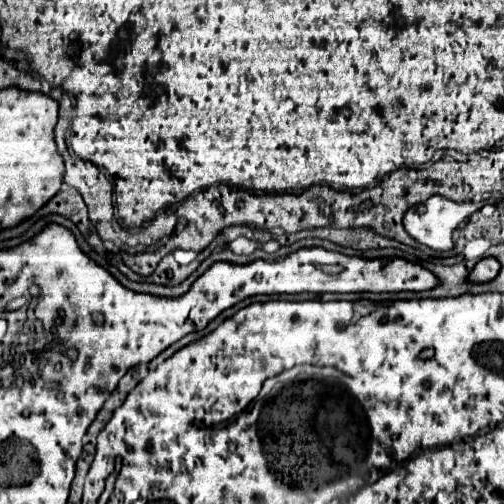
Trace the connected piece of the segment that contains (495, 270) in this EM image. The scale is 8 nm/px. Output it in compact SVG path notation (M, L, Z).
M481 258L475 268L469 272L467 280L471 280L473 284L483 284L483 282L491 282L495 276L499 274L499 260L495 258Z

